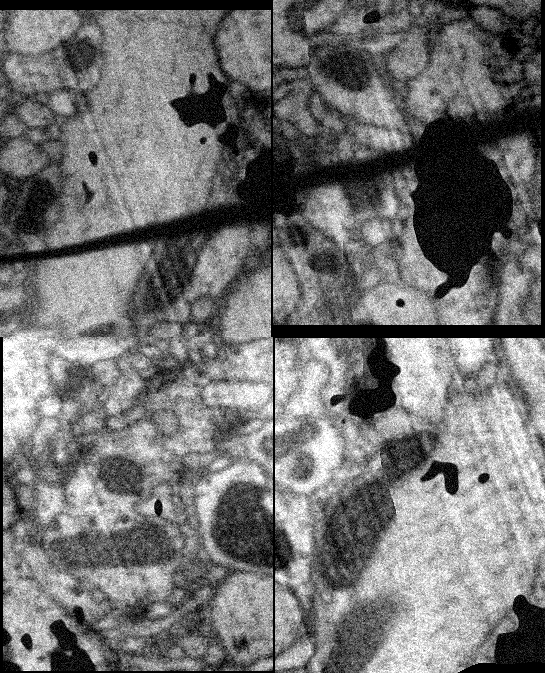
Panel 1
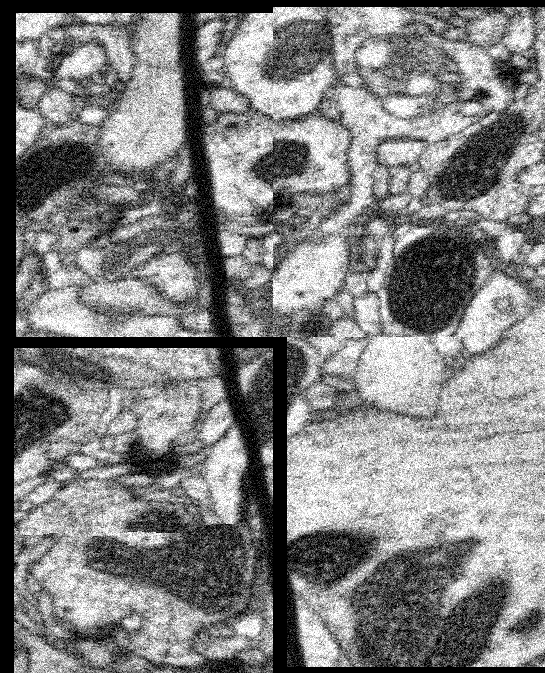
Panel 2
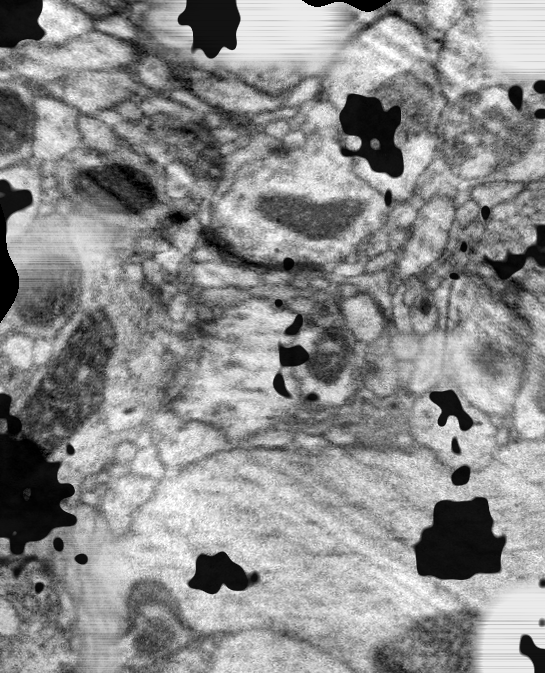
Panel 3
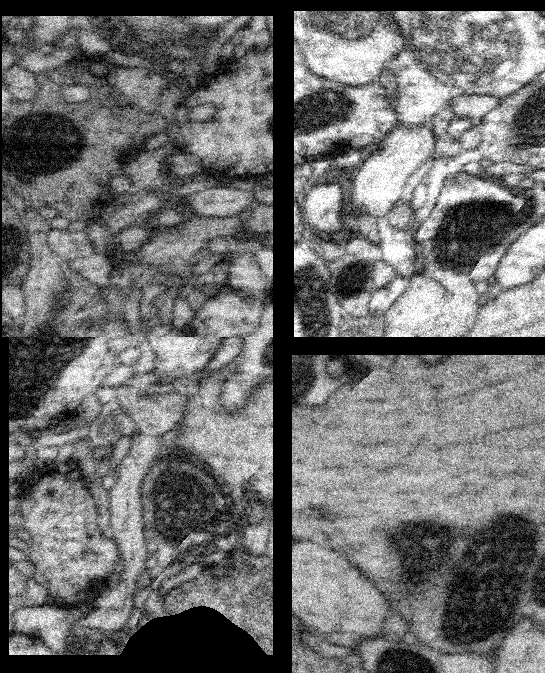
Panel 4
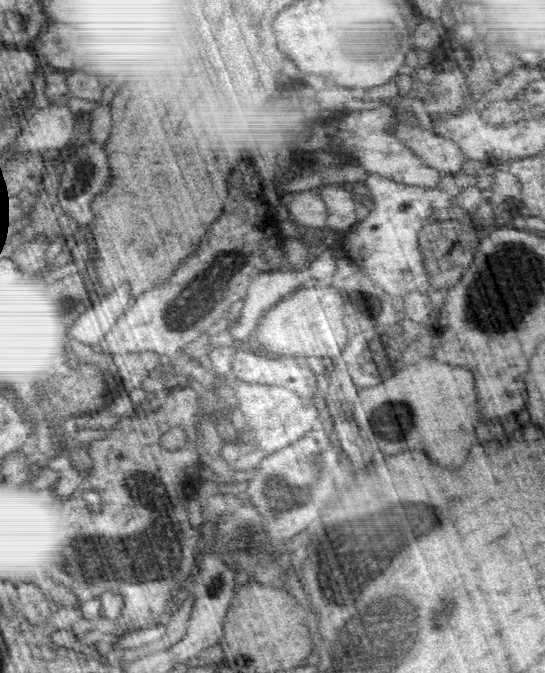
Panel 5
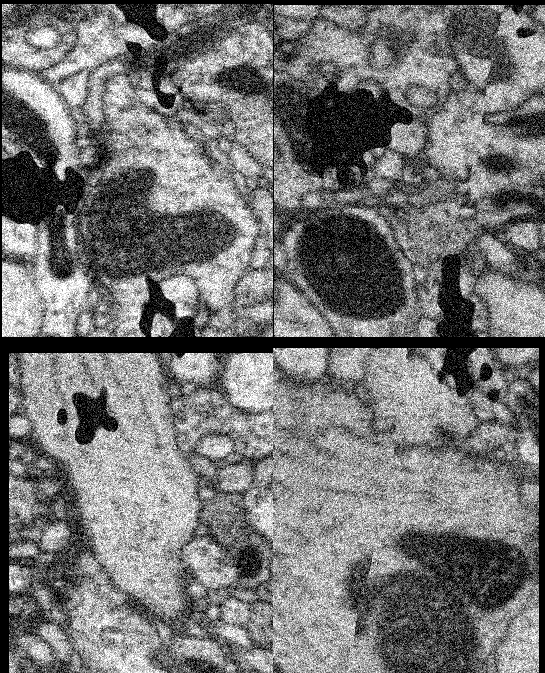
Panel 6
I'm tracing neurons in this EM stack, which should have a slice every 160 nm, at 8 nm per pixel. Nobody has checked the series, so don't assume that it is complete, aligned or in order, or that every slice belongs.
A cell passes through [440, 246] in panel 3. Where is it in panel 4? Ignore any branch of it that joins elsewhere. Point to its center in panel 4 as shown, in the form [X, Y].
[379, 185]

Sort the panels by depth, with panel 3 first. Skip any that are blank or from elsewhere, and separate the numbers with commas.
3, 4, 2, 6, 5, 1

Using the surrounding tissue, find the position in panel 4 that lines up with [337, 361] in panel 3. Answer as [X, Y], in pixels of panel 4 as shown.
[319, 277]

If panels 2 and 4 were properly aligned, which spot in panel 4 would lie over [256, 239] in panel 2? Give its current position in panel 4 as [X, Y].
[299, 184]

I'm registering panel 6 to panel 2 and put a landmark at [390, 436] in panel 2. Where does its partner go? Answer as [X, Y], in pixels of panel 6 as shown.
[425, 463]

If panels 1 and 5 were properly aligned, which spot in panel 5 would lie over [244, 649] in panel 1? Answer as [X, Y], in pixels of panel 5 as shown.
[241, 664]

